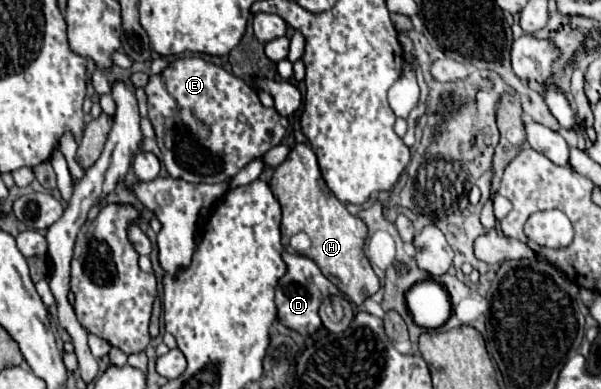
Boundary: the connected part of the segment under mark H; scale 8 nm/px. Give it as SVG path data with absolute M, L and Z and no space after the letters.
M305 143L295 145L287 155L287 159L281 165L277 165L269 185L273 195L281 203L281 211L283 211L281 237L287 249L289 249L289 239L295 233L299 231L307 233L311 239L311 247L303 255L313 259L321 267L323 275L333 285L337 285L357 307L363 305L367 297L379 291L379 279L371 269L369 259L363 253L367 225L359 217L351 215L347 207L331 193L331 189L321 177L317 157L309 145Z

